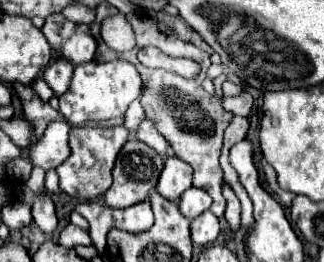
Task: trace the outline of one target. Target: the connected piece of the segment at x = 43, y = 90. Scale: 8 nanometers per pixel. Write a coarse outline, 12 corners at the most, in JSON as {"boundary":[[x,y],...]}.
{"boundary":[[34,79],[32,89],[40,101],[48,103],[52,89],[44,79]]}

